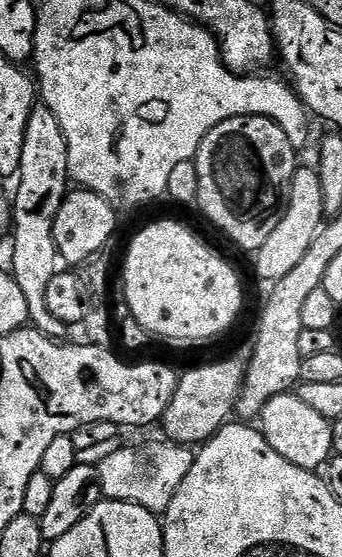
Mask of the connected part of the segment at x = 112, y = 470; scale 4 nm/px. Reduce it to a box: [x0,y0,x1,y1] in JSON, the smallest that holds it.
[97,440,196,515]

